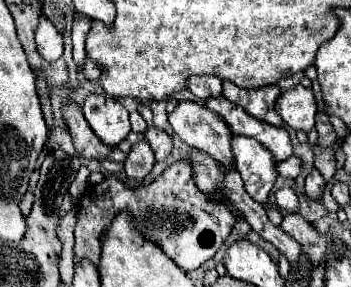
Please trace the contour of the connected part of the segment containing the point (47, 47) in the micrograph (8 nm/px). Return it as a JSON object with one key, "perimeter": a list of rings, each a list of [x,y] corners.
{"perimeter":[[[45,17],[39,19],[39,29],[37,29],[35,39],[37,39],[37,49],[45,61],[55,61],[61,57],[63,37],[49,19],[45,19]]]}

